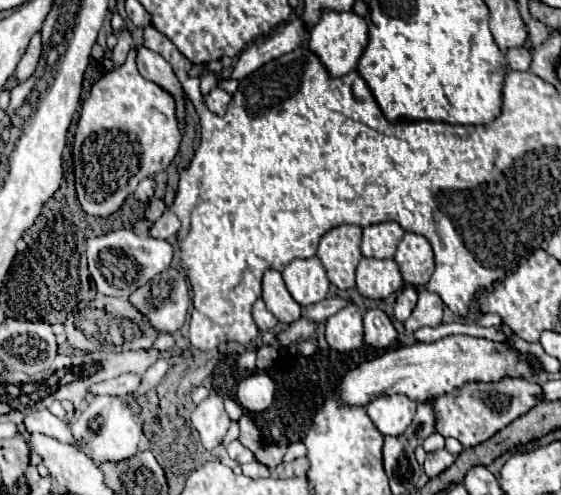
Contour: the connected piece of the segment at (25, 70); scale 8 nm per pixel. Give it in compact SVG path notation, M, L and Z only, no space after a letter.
M36 32L36 34L32 36L28 48L26 48L26 54L22 56L22 60L20 60L18 68L16 68L16 78L18 78L20 82L24 82L26 78L32 76L32 72L34 72L38 60L40 60L40 50L42 50L42 46L40 46L40 32Z

